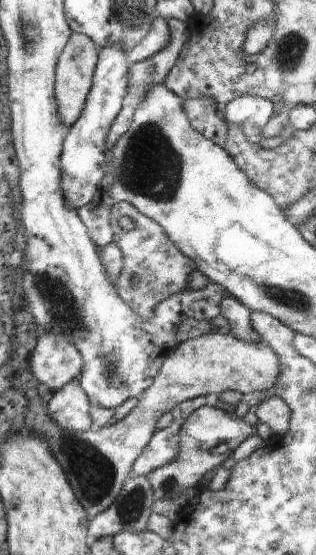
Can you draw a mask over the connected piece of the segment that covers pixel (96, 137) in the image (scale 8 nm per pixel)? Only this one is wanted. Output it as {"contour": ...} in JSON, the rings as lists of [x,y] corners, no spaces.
{"contour":[[[119,44],[98,48],[98,51],[92,89],[89,91],[80,117],[71,125],[64,138],[60,158],[61,188],[65,199],[76,211],[89,204],[98,193],[99,183],[105,174],[105,163],[108,161],[105,139],[128,91],[130,67],[125,62],[126,52]]]}

